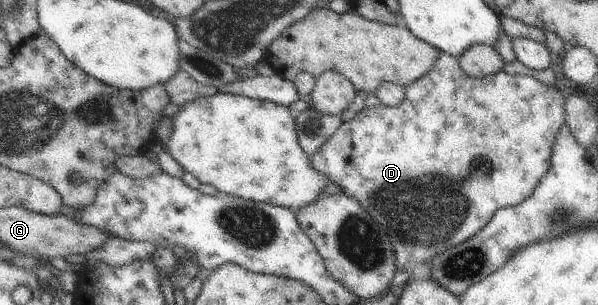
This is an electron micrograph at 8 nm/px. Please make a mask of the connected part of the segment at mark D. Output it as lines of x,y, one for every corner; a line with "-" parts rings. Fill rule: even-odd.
441,52
437,62
433,64
433,68
423,78
419,78
417,82
413,82
406,88
403,102
399,106
388,107
380,104
375,107
365,107
353,120
342,123
330,140
321,146
319,152
308,157
312,162
311,166
317,172
323,172
329,178
330,184
339,186
342,195
355,198
359,202
359,206
374,216
377,224
391,238
397,265
397,272
395,272
392,284
395,287
403,287
412,278
413,269
417,264
427,263
430,265
430,262
433,262
433,258
438,254
443,254
475,236
499,209
521,204
523,200
533,194
533,190
537,188
537,184
549,170
553,142
555,142
559,129
565,125
565,100
566,98
554,85
543,84
533,77
510,75
501,70
497,74
473,78
463,72
456,57

